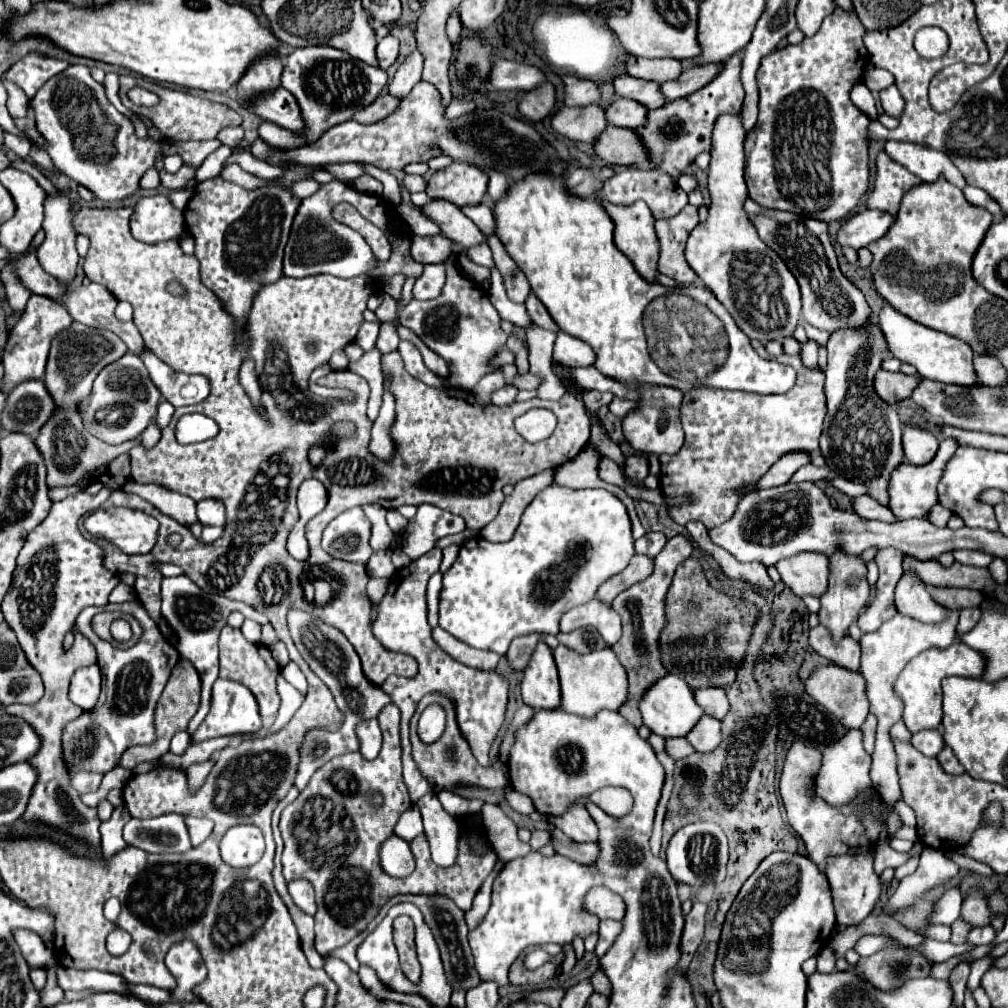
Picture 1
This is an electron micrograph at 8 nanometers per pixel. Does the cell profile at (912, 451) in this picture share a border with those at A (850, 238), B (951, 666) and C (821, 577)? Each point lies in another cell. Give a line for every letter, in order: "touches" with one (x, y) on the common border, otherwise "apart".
A: apart
B: apart
C: apart

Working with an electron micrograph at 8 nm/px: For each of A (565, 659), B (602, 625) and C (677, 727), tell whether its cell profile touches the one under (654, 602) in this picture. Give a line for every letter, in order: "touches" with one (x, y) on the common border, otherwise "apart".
A: touches (626, 673)
B: touches (621, 623)
C: touches (645, 694)

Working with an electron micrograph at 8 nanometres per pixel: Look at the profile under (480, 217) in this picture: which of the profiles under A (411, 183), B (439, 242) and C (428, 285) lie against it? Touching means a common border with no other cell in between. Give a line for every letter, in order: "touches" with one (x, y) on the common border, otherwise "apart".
A: apart
B: apart
C: apart

